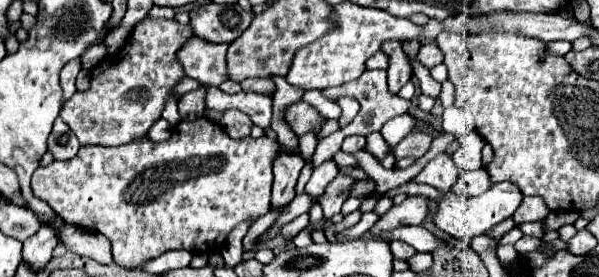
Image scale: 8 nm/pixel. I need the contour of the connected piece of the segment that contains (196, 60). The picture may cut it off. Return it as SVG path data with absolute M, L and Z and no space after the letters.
M192 37L192 41L180 49L178 59L188 77L198 79L204 85L220 85L228 79L226 49L228 45L224 43L216 45L200 37Z

